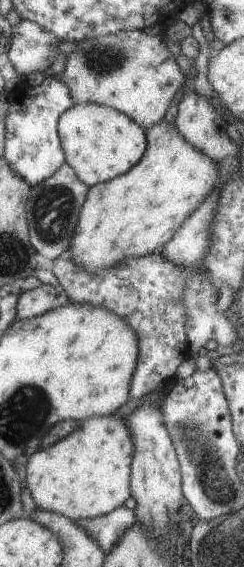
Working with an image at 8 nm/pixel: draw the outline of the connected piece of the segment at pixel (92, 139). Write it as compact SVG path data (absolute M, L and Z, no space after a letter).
M77 103L59 115L56 126L65 163L85 186L111 180L139 162L147 146L144 130L122 112L97 103Z

